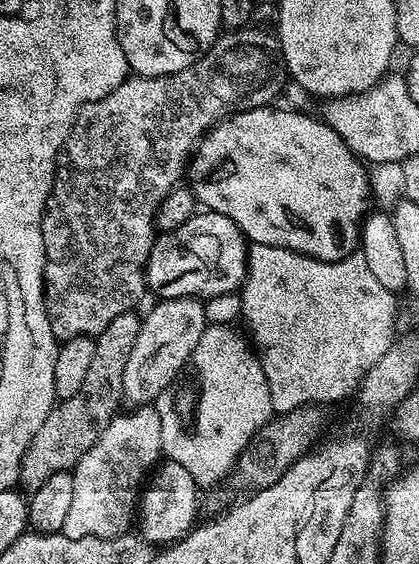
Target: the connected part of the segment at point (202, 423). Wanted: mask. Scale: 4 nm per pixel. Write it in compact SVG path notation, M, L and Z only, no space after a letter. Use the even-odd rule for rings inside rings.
M208 323L199 336L191 357L199 370L199 412L193 432L181 429L181 420L173 408L170 395L163 395L154 403L163 426L161 451L179 462L191 474L198 489L205 490L224 475L232 473L241 451L248 446L258 428L271 420L274 411L267 378L258 361L256 351L248 339L225 324Z

